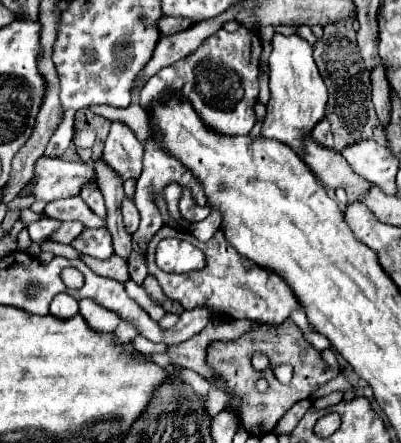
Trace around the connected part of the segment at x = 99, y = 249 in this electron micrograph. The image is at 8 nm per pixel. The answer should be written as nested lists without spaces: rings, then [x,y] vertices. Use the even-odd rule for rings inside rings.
[[[107,226],[99,228],[99,230],[91,230],[85,228],[73,242],[71,248],[75,248],[79,254],[85,256],[93,256],[99,260],[107,260],[113,254],[113,246],[111,246],[111,234],[107,230]]]

